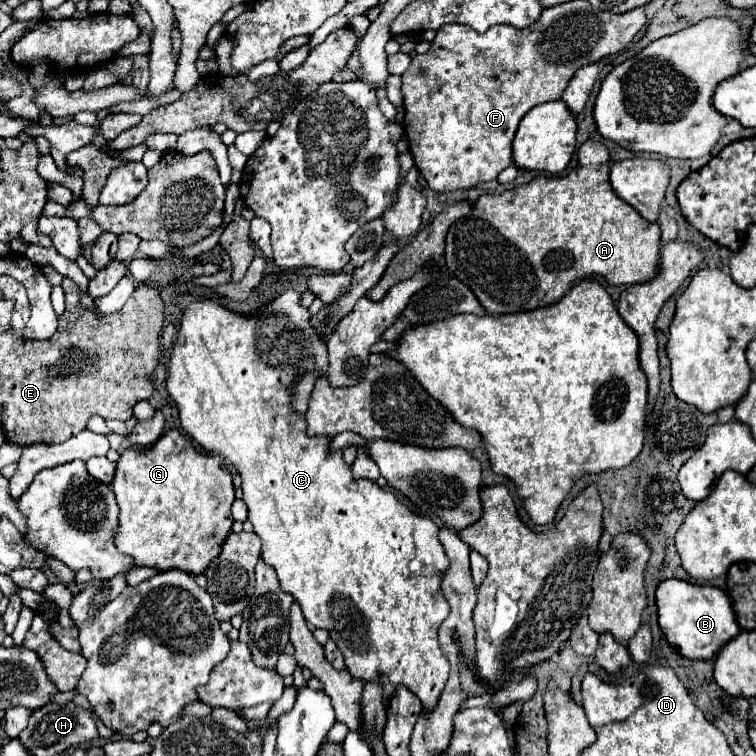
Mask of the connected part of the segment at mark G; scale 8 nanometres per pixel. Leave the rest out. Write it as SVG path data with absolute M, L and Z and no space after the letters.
M169 429L147 449L125 449L117 461L111 487L119 503L119 533L115 535L115 545L121 553L131 555L137 567L203 573L209 561L219 555L219 547L231 531L233 519L229 507L235 499L231 471L223 465L223 459L199 453L177 429Z

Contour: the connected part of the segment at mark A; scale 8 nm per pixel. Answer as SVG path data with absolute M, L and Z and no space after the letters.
M585 141L579 149L577 167L573 171L569 171L565 177L535 177L531 183L519 185L511 191L503 191L501 195L481 195L475 201L473 211L467 217L459 219L457 223L453 223L449 227L445 261L447 261L447 269L451 271L451 275L461 279L465 285L471 287L471 291L477 295L479 303L487 309L487 313L503 315L503 313L521 313L521 311L533 311L533 309L539 309L539 307L545 307L545 305L553 305L565 295L565 291L569 289L571 283L575 283L579 279L587 279L591 275L605 277L609 285L637 285L637 283L651 281L653 277L657 277L657 271L659 271L659 261L661 261L659 249L661 249L659 223L645 221L629 203L625 203L623 199L619 199L613 193L611 183L609 183L609 153L607 153L607 147L603 143L597 143L597 141Z

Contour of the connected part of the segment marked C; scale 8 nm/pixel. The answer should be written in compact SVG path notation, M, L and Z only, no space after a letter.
M293 289L281 291L271 301L271 315L267 313L267 309L263 309L263 313L255 311L251 315L241 315L241 313L235 313L231 309L225 309L215 299L193 297L189 293L175 295L173 303L179 307L181 319L179 319L177 343L173 345L171 361L169 361L169 377L167 377L167 385L165 385L167 393L177 403L179 421L181 421L181 427L185 429L185 433L191 435L205 451L211 451L211 453L219 451L225 459L231 461L231 465L243 477L243 501L247 503L249 521L253 523L253 531L261 537L263 561L275 569L283 591L291 593L299 601L305 619L313 627L329 629L329 635L339 645L339 649L343 651L347 671L353 677L359 677L363 681L377 679L383 685L385 699L391 697L391 693L395 691L397 685L405 685L409 691L413 691L421 699L423 707L431 709L435 705L439 693L443 691L447 677L449 677L449 663L443 657L443 653L439 649L439 641L437 641L437 629L439 629L441 621L449 615L449 603L445 601L445 597L439 589L441 577L449 565L449 559L447 559L447 555L445 555L445 551L437 539L439 527L431 519L411 513L391 491L381 489L377 483L373 483L369 479L353 479L351 467L343 461L343 453L331 451L331 439L333 437L325 437L325 435L309 437L307 435L307 423L305 423L303 413L297 413L291 407L291 403L293 403L291 385L293 385L293 379L297 379L297 375L301 375L301 371L317 371L319 377L325 375L329 369L329 359L327 359L327 343L321 337L321 329L317 323L313 323L309 309L301 305L301 295Z

